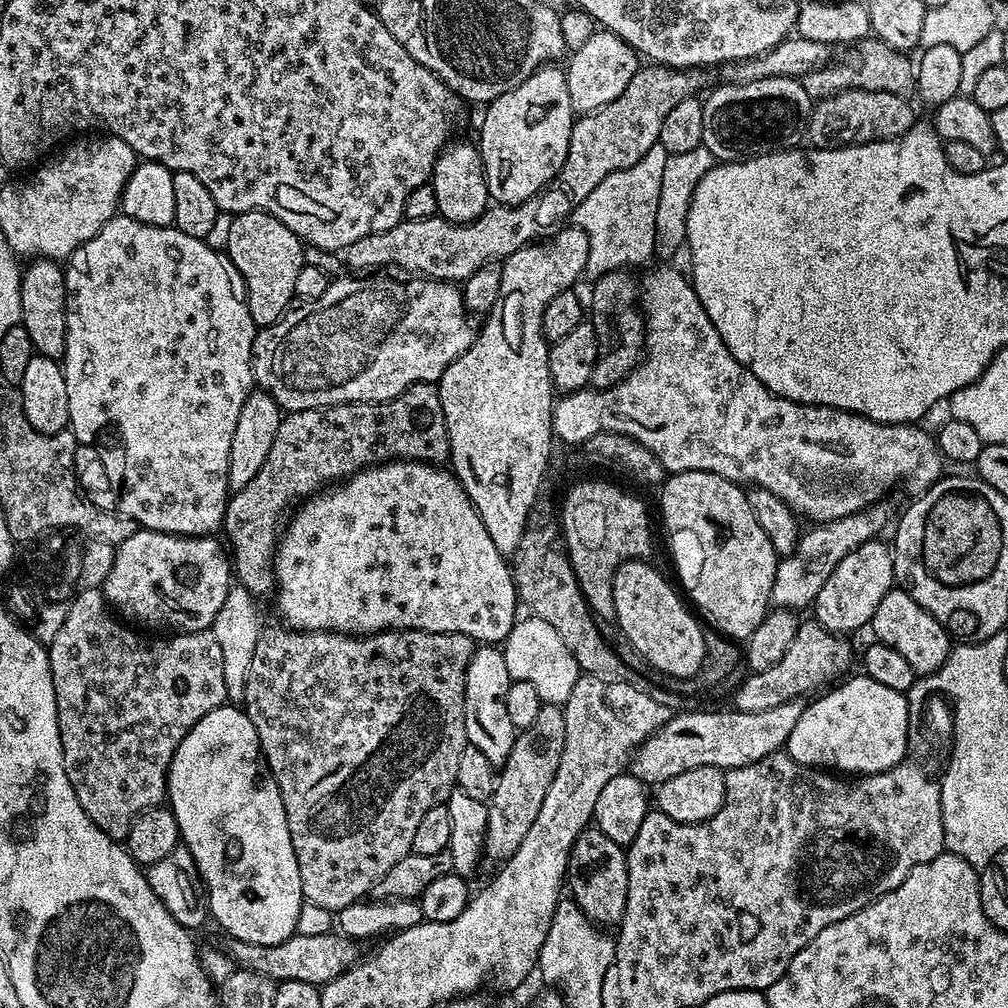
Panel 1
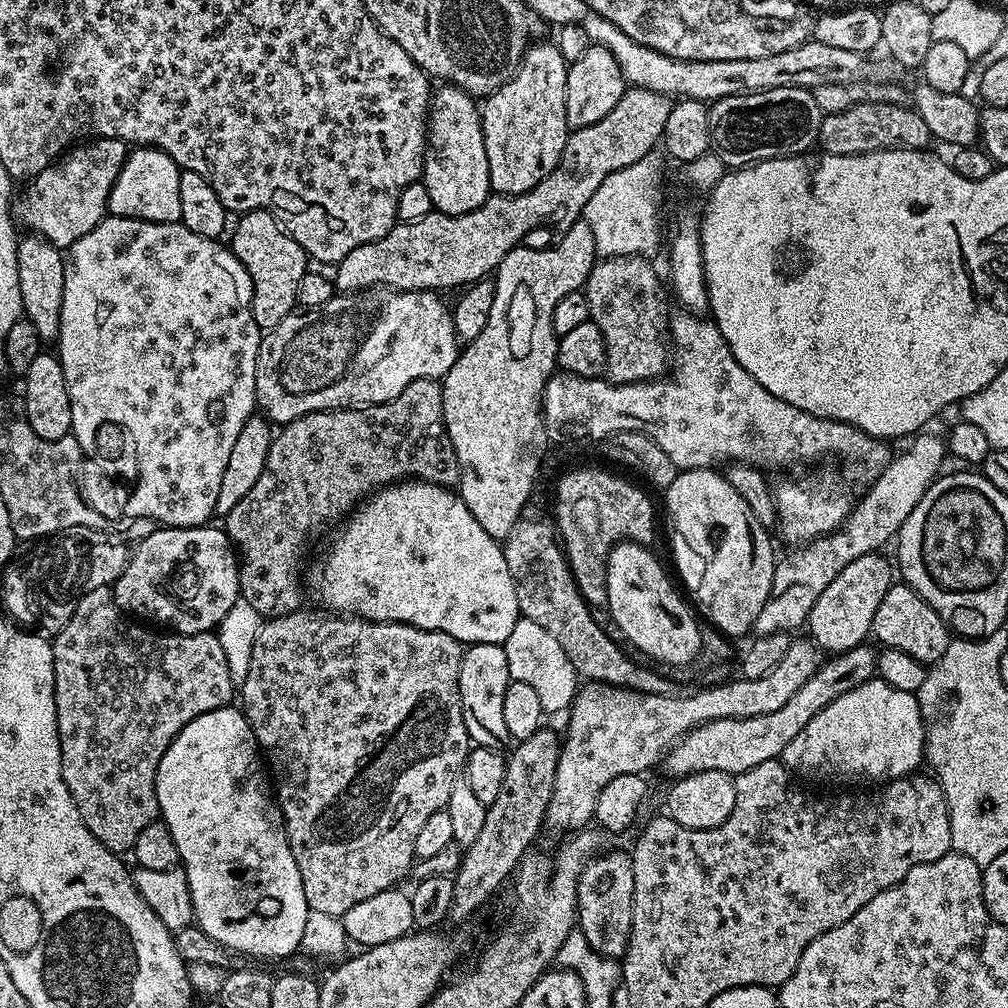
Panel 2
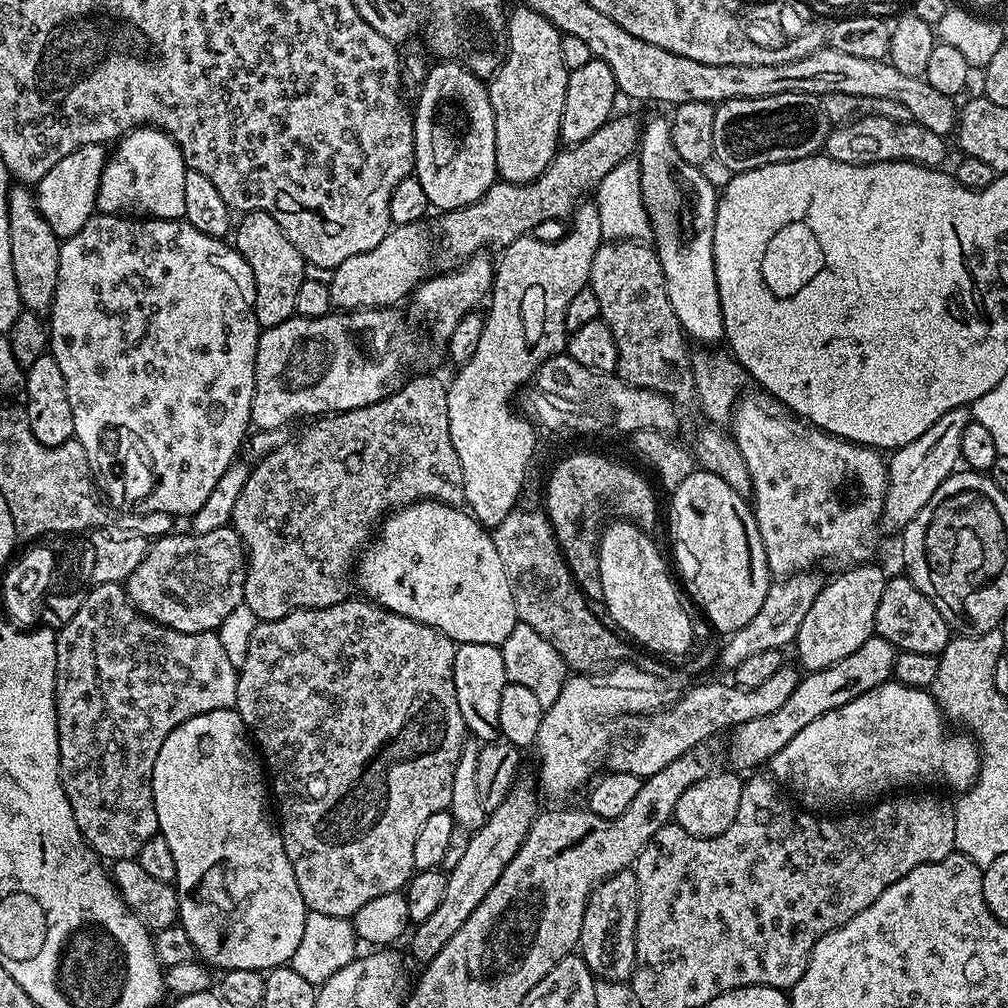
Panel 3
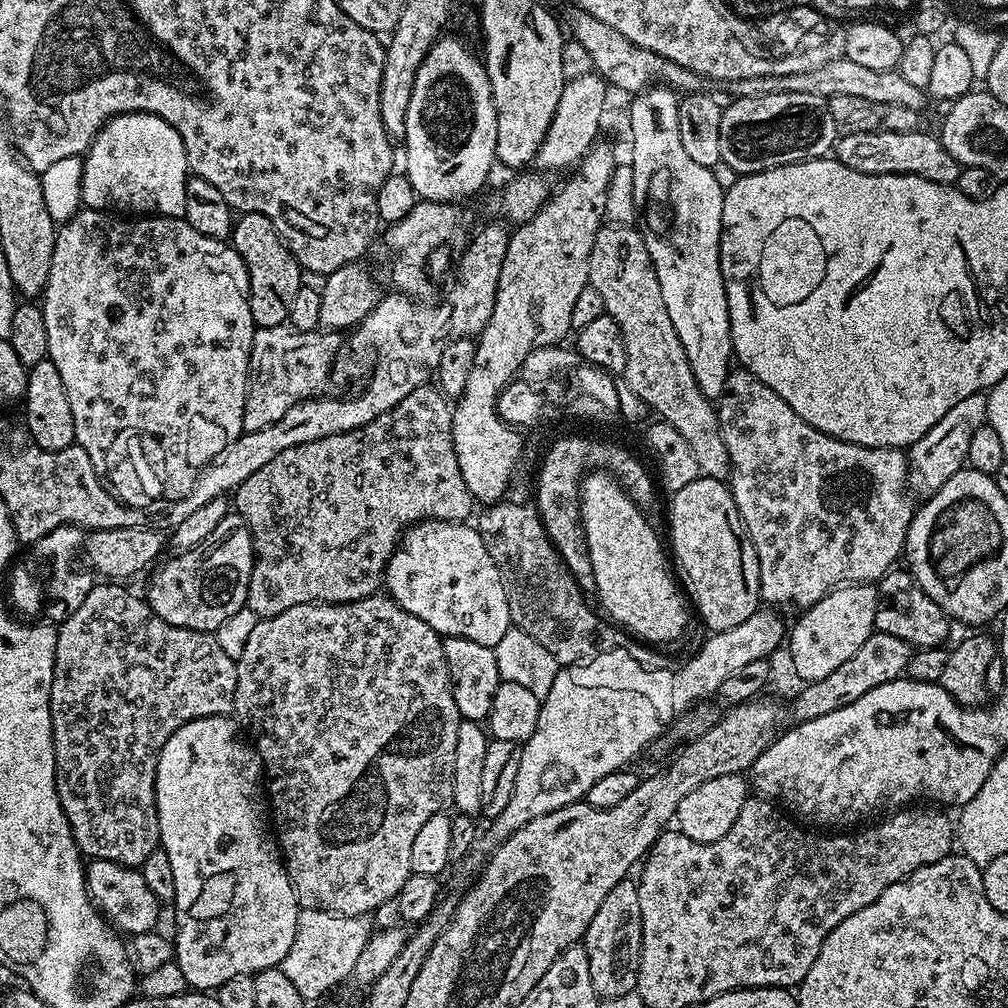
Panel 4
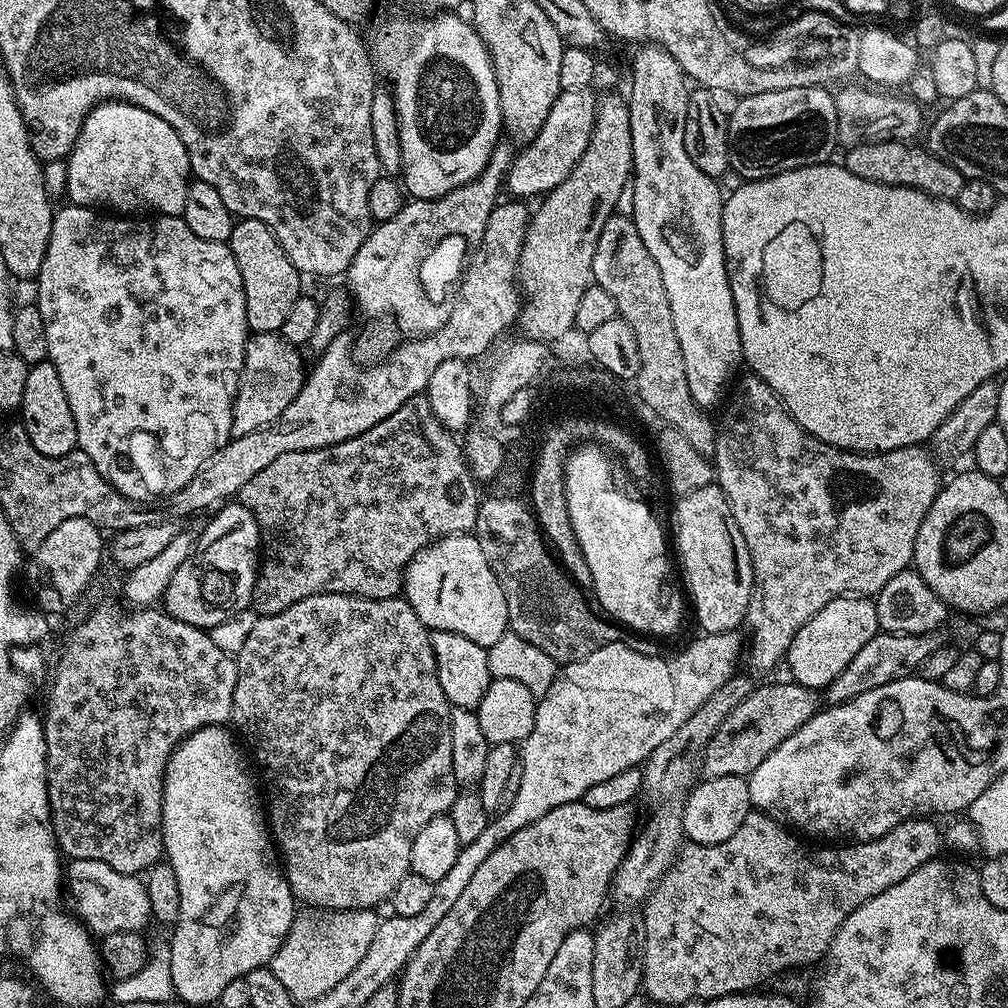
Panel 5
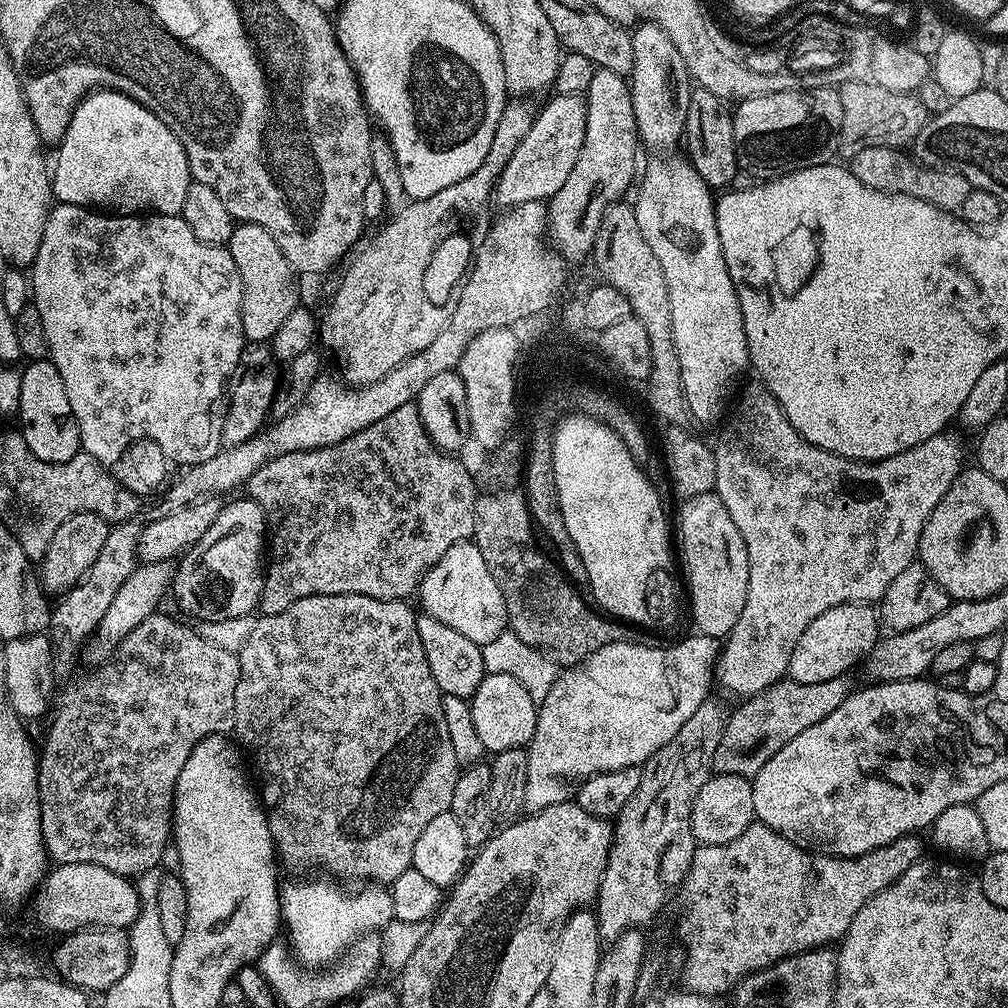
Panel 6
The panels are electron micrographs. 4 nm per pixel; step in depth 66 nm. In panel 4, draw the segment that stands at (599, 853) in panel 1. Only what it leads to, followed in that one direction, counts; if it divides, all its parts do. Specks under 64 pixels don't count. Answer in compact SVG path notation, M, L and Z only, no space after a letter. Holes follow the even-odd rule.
M629 878L618 882L602 906L594 913L594 919L584 931L582 941L590 958L590 982L594 982L597 996L609 1000L636 991L638 966L642 954L642 906L638 906L637 881Z

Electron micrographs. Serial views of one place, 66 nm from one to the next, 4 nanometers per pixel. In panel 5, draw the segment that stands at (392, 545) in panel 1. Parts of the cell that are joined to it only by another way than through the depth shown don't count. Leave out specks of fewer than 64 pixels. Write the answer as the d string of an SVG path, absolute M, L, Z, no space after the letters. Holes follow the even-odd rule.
M475 535L444 536L433 544L423 548L404 569L403 599L418 614L425 628L438 632L462 634L462 638L470 638L470 642L478 642L478 646L489 649L509 631L508 611L506 610L506 594L502 594L502 586L496 580L494 570L482 554L482 546Z

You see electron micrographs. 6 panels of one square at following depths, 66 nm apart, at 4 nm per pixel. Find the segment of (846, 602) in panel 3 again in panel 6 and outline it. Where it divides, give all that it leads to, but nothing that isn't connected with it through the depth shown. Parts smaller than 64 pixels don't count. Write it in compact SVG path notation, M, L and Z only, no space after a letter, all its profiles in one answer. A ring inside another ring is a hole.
M839 604L826 610L826 614L818 614L818 618L806 626L806 634L798 638L794 654L790 654L787 679L799 684L818 684L851 673L851 668L859 660L861 663L881 639L880 628L882 621L872 604Z

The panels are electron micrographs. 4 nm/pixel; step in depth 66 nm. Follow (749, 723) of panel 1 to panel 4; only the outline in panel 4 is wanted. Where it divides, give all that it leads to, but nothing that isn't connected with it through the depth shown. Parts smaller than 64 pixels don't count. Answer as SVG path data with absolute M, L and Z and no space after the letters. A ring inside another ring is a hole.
M873 631L872 636L866 638L866 642L862 642L860 649L854 653L854 658L842 662L842 666L838 666L838 670L833 670L831 674L826 674L826 678L813 680L801 687L804 689L792 700L792 716L796 719L793 721L797 725L802 725L814 718L822 718L822 714L831 714L834 710L842 710L842 706L850 706L850 702L858 702L858 698L862 698L862 694L874 690L874 686L886 686L886 682L901 679L907 673L913 651L912 645L902 642L902 638L894 638L894 634Z

